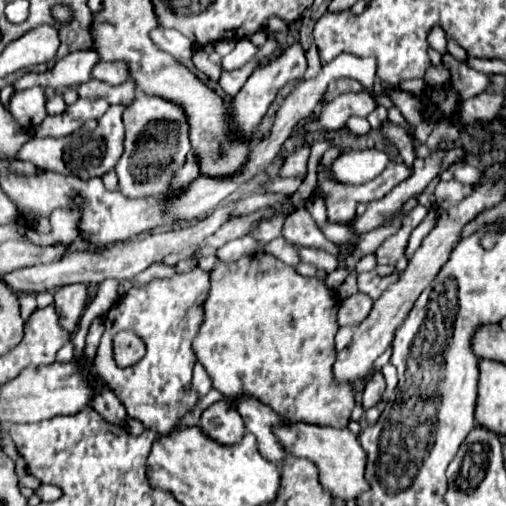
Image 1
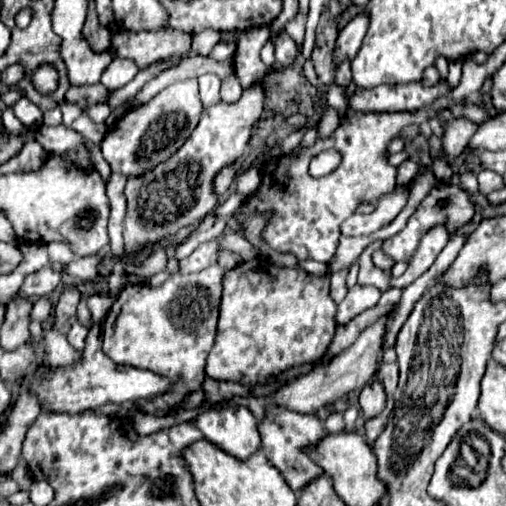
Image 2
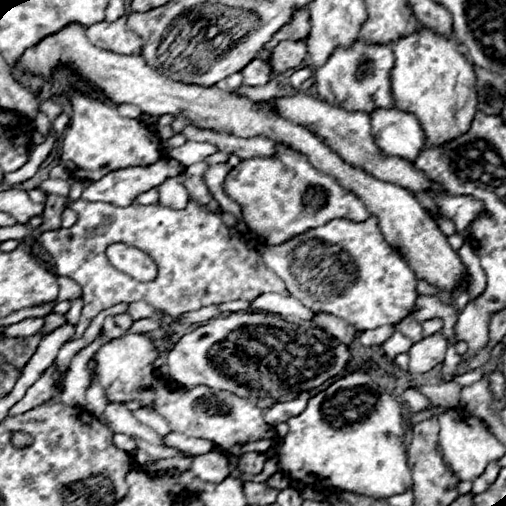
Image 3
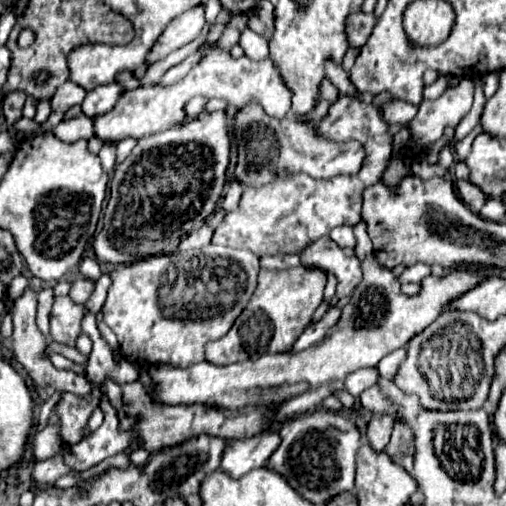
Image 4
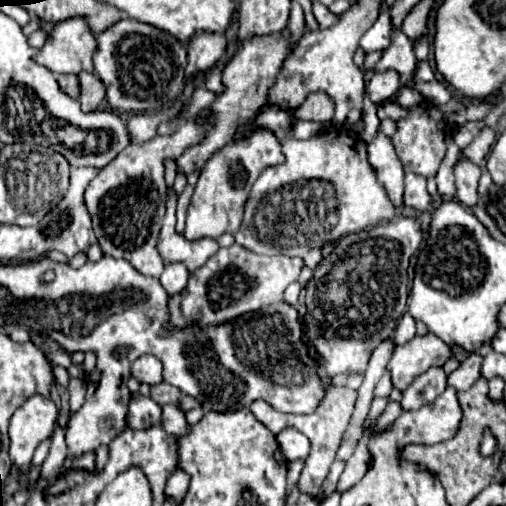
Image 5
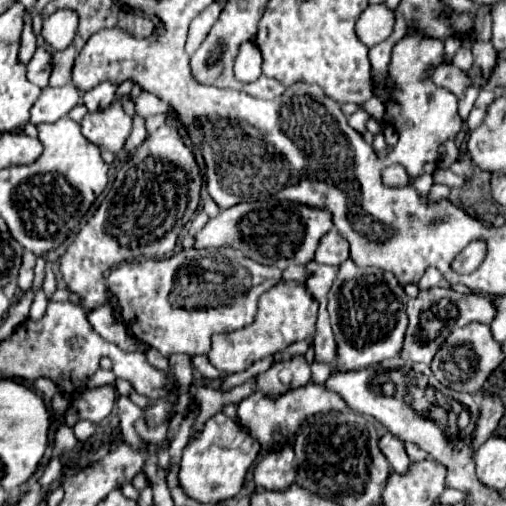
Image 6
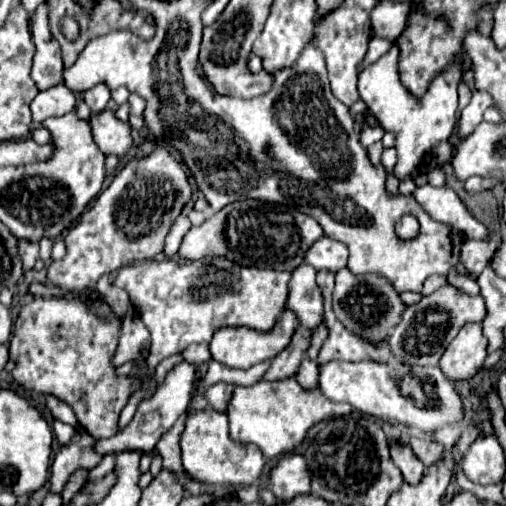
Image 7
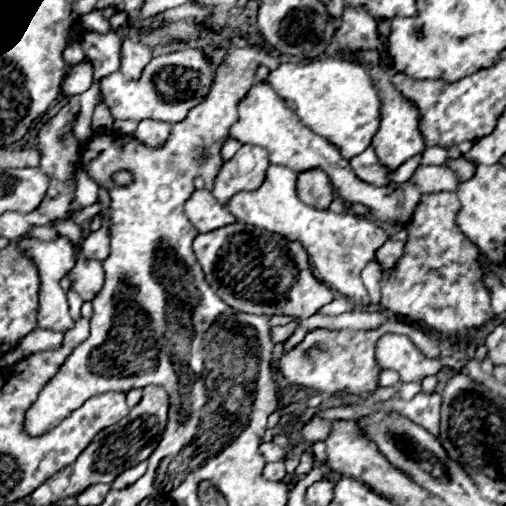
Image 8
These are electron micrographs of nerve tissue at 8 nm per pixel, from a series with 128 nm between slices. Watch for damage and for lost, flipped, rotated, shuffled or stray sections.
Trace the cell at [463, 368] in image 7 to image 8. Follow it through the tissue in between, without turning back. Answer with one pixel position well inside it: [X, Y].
[134, 55]

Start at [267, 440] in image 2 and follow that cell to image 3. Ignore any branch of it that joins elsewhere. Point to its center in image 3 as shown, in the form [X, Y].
[357, 77]

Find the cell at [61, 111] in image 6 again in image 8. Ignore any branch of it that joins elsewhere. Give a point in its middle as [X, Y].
[319, 493]

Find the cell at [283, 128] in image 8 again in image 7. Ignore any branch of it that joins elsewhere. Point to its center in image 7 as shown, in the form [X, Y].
[419, 399]

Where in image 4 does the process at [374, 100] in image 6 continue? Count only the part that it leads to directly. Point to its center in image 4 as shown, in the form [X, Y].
[396, 112]

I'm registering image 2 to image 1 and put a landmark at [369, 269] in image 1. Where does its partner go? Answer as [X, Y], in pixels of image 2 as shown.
[369, 268]

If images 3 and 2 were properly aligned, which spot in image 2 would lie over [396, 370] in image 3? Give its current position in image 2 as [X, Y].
[74, 279]

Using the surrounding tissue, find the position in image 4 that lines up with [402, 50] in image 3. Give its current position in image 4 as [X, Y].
[293, 503]

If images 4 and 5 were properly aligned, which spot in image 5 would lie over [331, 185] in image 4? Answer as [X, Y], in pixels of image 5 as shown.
[188, 335]

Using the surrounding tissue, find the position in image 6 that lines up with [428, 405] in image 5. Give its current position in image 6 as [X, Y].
[106, 74]

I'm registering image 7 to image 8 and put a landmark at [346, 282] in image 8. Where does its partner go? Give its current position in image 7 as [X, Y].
[166, 279]

